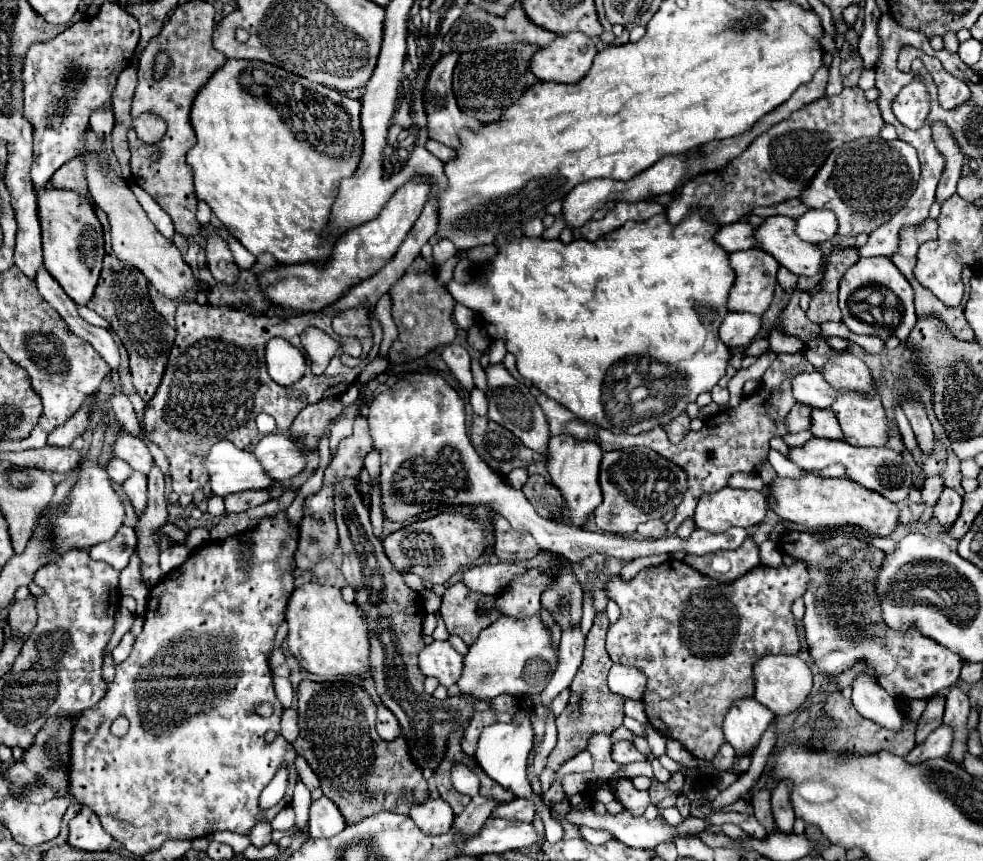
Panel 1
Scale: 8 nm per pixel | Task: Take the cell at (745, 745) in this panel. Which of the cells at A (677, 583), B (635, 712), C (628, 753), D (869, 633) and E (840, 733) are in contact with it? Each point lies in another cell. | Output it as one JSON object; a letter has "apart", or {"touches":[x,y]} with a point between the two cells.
{"A":{"touches":[726,712]},"B":"apart","C":"apart","D":"apart","E":"apart"}

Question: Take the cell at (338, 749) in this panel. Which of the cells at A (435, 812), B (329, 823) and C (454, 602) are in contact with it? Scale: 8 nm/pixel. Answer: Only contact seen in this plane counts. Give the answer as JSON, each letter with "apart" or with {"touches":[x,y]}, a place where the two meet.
{"A":{"touches":[417,804]},"B":{"touches":[336,807]},"C":"apart"}

